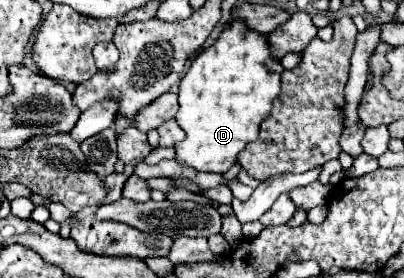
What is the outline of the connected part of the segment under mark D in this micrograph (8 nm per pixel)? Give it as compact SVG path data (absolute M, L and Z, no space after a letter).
M234 21L226 25L220 39L206 49L202 55L192 59L190 69L186 71L184 79L180 81L178 89L178 103L180 109L176 113L176 123L184 129L186 139L174 145L176 161L184 167L192 167L196 171L206 173L226 173L234 163L238 153L250 143L258 139L258 129L262 119L272 111L272 101L280 93L280 75L282 65L270 55L268 39L260 33L250 33L242 21Z

